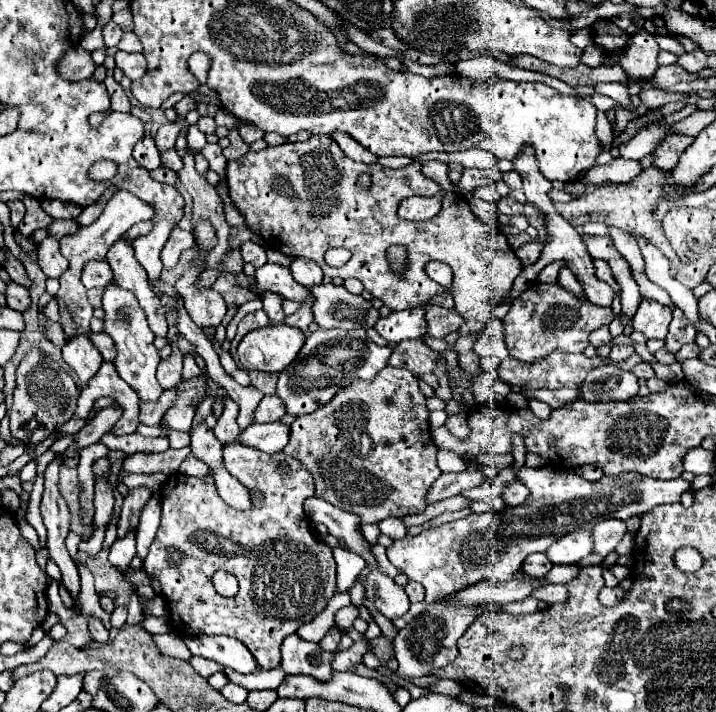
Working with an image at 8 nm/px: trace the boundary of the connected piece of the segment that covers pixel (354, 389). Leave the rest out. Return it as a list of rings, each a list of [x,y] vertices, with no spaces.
[[[384,367],[376,381],[356,381],[332,399],[332,403],[320,407],[312,415],[298,417],[292,423],[288,445],[282,449],[286,455],[298,459],[314,477],[316,497],[328,503],[360,515],[362,523],[380,523],[386,517],[404,517],[422,513],[426,509],[424,495],[440,475],[436,465],[436,445],[428,429],[426,397],[418,389],[418,379],[408,369]]]

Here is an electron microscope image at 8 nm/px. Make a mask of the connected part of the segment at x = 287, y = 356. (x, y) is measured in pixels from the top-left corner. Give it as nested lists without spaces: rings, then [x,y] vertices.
[[[268,325],[250,331],[238,345],[238,357],[244,369],[280,373],[298,355],[306,335],[290,325]]]

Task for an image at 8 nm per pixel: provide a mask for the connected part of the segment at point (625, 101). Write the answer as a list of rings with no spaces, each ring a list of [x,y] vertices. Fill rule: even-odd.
[[[598,83],[596,91],[612,98],[622,109],[636,109],[628,92],[629,86],[624,83]]]

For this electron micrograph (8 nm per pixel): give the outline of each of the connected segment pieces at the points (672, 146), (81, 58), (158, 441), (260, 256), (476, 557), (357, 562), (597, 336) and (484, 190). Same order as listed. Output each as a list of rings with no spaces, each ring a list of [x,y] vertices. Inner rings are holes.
[[[666,133],[666,137],[658,143],[658,147],[652,151],[652,157],[654,157],[654,163],[652,167],[664,171],[664,173],[670,173],[676,165],[678,165],[678,159],[680,155],[684,153],[684,149],[692,143],[694,137],[690,135],[684,135],[684,133]]]
[[[80,45],[72,47],[72,51],[66,51],[62,55],[58,65],[58,75],[62,75],[66,81],[82,81],[88,79],[94,73],[96,65],[88,51],[84,51]]]
[[[109,432],[102,436],[100,442],[104,443],[110,450],[121,450],[126,455],[134,455],[138,452],[159,453],[170,447],[167,437],[144,437],[140,433],[116,436]]]
[[[247,241],[241,247],[243,261],[252,263],[254,267],[262,267],[266,263],[266,251],[258,244]]]
[[[522,465],[516,469],[516,477],[530,491],[522,505],[510,507],[502,515],[472,513],[472,517],[424,529],[420,535],[408,533],[404,539],[396,539],[392,547],[386,549],[390,563],[396,565],[398,571],[406,573],[410,581],[418,581],[426,589],[426,595],[432,595],[426,601],[411,604],[405,615],[392,621],[399,630],[426,611],[430,601],[440,599],[442,595],[452,595],[484,579],[510,581],[530,553],[544,553],[556,539],[572,529],[592,529],[594,523],[604,519],[626,521],[632,515],[652,511],[652,507],[678,503],[680,495],[692,487],[692,483],[682,477],[656,481],[638,473],[622,473],[618,477],[604,475],[600,481],[590,483],[576,471],[552,465],[544,465],[540,469]],[[516,519],[520,519],[520,523]]]
[[[334,547],[334,559],[336,559],[336,565],[338,565],[336,591],[338,593],[350,591],[352,585],[356,583],[356,579],[360,577],[362,569],[366,567],[366,561],[362,557],[358,557],[356,553],[344,549],[344,547]]]
[[[608,325],[598,327],[598,329],[594,329],[594,331],[590,333],[590,343],[592,343],[594,347],[606,345],[610,339],[612,339],[612,337],[610,337],[610,331],[608,331]]]
[[[494,185],[478,187],[478,189],[474,191],[474,195],[476,195],[476,197],[482,197],[484,201],[488,201],[488,203],[492,203],[492,205],[496,205],[496,203],[500,201],[500,195],[498,195],[498,191],[496,191],[496,187],[494,187]]]

